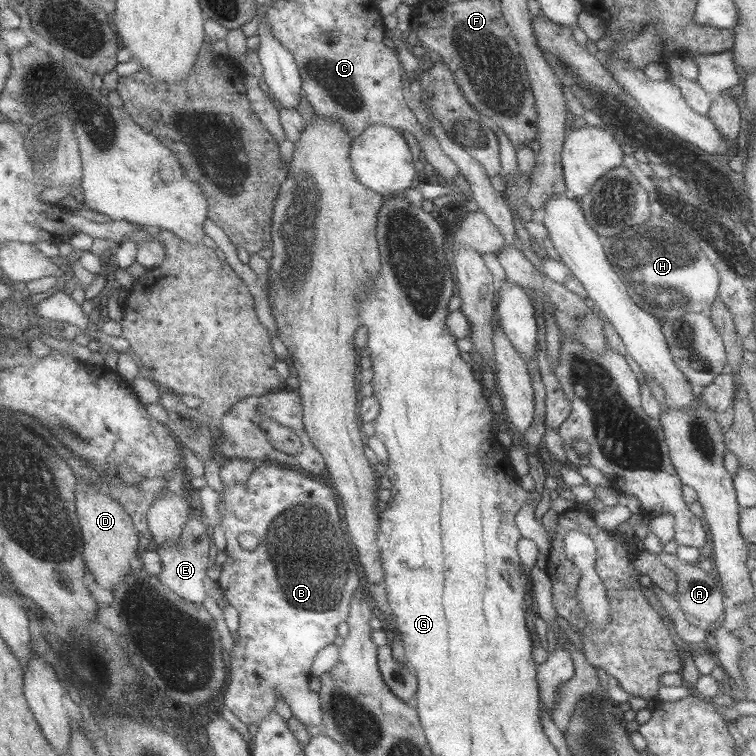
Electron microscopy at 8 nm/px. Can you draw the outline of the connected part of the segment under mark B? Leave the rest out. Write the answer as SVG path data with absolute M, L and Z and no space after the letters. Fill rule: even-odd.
M276 462L260 464L251 479L245 485L226 486L225 492L225 513L221 528L227 538L226 552L227 559L221 567L221 573L217 581L224 590L224 596L228 602L239 613L239 630L235 636L234 648L228 652L230 660L231 680L224 692L224 704L237 716L238 720L244 724L262 724L272 712L277 708L277 702L285 702L292 712L292 716L307 726L317 726L323 735L328 734L326 724L324 723L324 710L322 696L318 692L311 690L312 668L319 652L327 645L333 644L335 638L339 635L339 625L350 617L350 608L352 598L361 584L362 567L355 564L355 556L351 552L351 544L347 542L347 532L345 532L344 513L341 508L341 500L335 488L319 482L319 477L311 476L303 471L293 469L285 465L279 465ZM243 532L249 532L257 537L259 545L253 551L244 550L239 545L239 536Z

